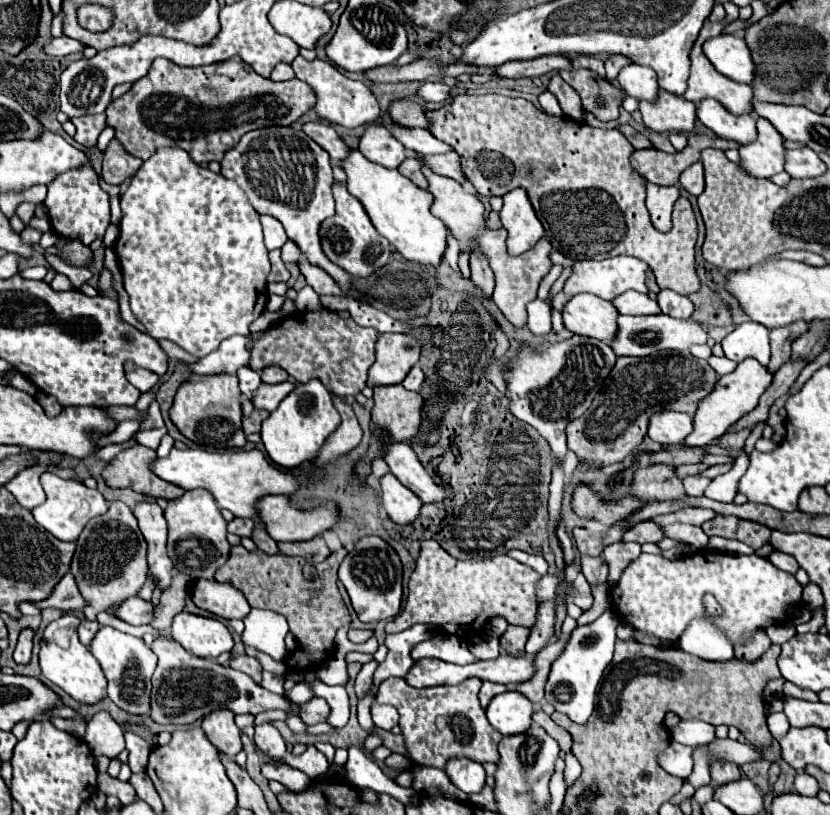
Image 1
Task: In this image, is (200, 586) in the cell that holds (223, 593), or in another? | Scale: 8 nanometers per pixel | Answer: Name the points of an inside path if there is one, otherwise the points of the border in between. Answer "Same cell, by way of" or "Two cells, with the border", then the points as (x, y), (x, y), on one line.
Same cell, by way of (211, 590)

